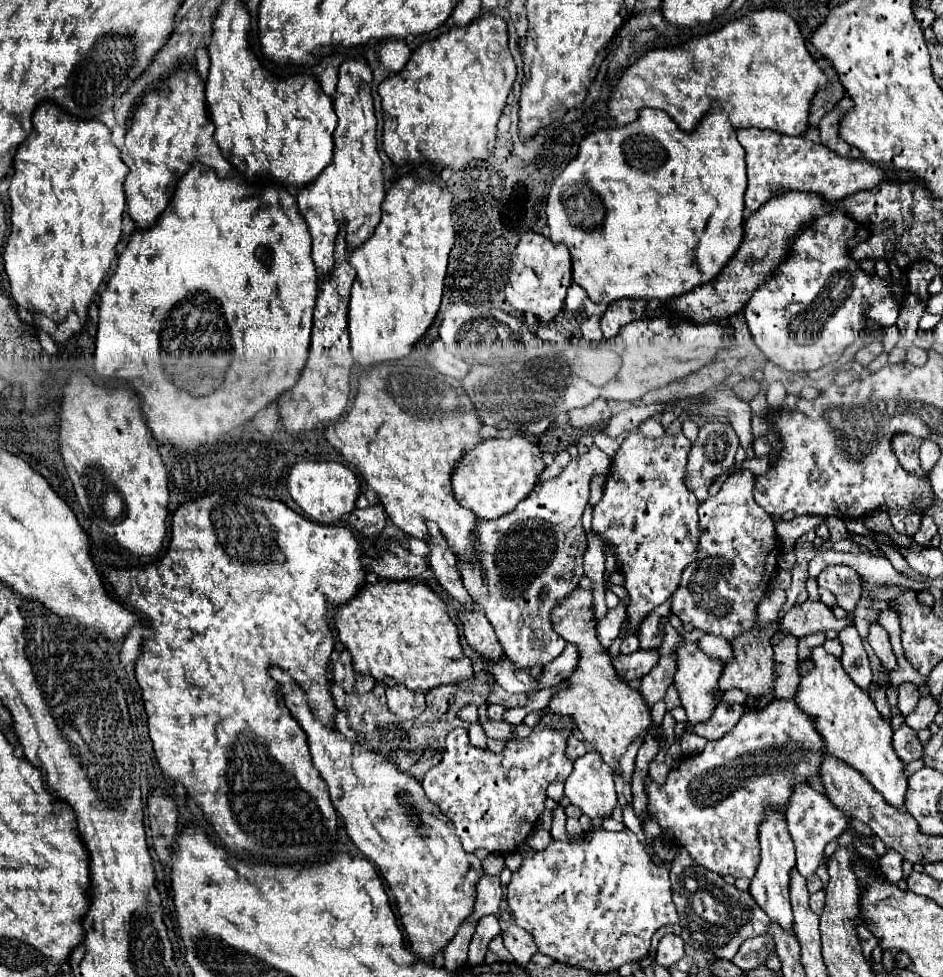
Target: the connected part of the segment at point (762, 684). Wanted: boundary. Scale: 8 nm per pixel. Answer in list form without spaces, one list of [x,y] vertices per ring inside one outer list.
[[[771,623],[767,635],[759,635],[757,633],[757,625],[755,625],[753,633],[741,635],[741,639],[735,639],[731,643],[733,651],[735,651],[735,659],[729,665],[725,665],[723,675],[719,679],[719,687],[723,691],[737,687],[743,693],[747,693],[749,699],[759,699],[763,695],[771,695],[773,693],[773,685],[775,685],[775,657],[773,657],[773,647],[769,643],[769,637],[773,635],[775,627],[777,627],[777,623]]]

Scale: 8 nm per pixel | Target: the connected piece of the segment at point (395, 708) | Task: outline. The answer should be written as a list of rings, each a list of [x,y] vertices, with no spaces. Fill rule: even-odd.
[[[405,685],[387,687],[387,705],[399,719],[415,719],[425,709],[425,695],[409,691]]]

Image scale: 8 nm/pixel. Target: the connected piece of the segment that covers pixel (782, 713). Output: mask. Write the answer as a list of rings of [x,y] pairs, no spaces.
[[[773,699],[771,703],[767,703],[765,707],[753,707],[753,709],[747,709],[745,715],[741,717],[741,721],[737,723],[737,727],[733,727],[733,731],[729,731],[723,739],[719,741],[709,741],[707,747],[703,749],[701,755],[693,755],[693,757],[687,757],[687,759],[681,759],[679,765],[675,769],[671,769],[665,785],[657,785],[651,777],[645,777],[645,793],[649,797],[649,815],[657,817],[659,825],[661,827],[667,827],[673,831],[675,835],[675,841],[679,845],[683,845],[689,855],[693,857],[695,863],[703,865],[705,869],[713,871],[713,873],[719,873],[721,877],[723,875],[733,875],[735,879],[737,877],[747,877],[747,879],[753,879],[753,875],[757,873],[757,863],[759,863],[759,825],[765,821],[765,813],[767,811],[779,811],[779,813],[787,813],[787,807],[789,807],[789,799],[793,795],[793,787],[799,785],[799,783],[809,783],[811,777],[821,777],[821,763],[823,763],[823,757],[825,757],[825,739],[821,737],[821,733],[817,731],[815,727],[815,719],[811,715],[807,715],[801,707],[797,707],[795,699]]]

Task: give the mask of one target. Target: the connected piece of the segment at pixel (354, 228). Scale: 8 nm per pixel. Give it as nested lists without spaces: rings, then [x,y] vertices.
[[[349,59],[339,67],[339,83],[333,99],[335,113],[339,117],[337,129],[333,133],[333,161],[313,187],[305,187],[297,195],[297,207],[305,219],[309,233],[313,237],[313,261],[319,277],[327,277],[333,271],[333,243],[339,233],[339,227],[345,225],[347,247],[353,251],[361,247],[365,239],[373,235],[381,219],[381,203],[385,197],[381,159],[377,153],[377,119],[373,113],[371,97],[371,69],[361,59]]]

